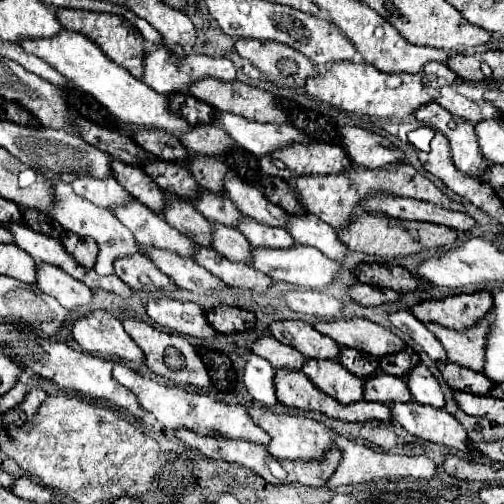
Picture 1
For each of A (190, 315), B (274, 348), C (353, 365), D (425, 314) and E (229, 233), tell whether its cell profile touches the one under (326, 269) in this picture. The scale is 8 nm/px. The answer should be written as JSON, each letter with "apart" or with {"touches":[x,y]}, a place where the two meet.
{"A":"apart","B":"apart","C":"apart","D":"apart","E":{"touches":[249,256]}}

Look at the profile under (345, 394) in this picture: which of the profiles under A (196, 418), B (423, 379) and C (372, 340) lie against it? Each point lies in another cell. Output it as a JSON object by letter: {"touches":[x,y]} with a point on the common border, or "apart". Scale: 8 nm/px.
{"A":"apart","B":"apart","C":"apart"}

